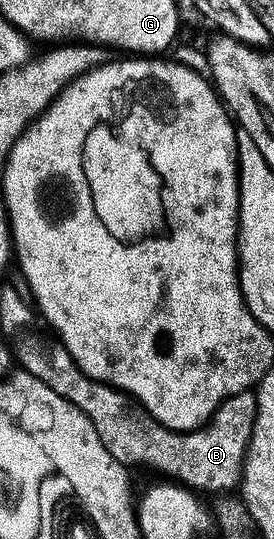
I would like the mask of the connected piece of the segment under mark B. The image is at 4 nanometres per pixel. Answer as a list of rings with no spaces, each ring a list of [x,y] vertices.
[[[38,335],[24,338],[19,338],[18,347],[16,345],[16,359],[21,370],[44,381],[52,393],[60,393],[64,401],[76,405],[80,413],[87,415],[92,425],[96,425],[104,449],[126,468],[147,467],[150,471],[159,471],[162,474],[159,476],[195,493],[234,493],[241,488],[242,476],[246,473],[246,454],[250,452],[254,427],[258,424],[258,397],[254,391],[233,395],[213,419],[197,431],[169,431],[130,396],[86,376],[61,342],[53,338],[41,339]]]

